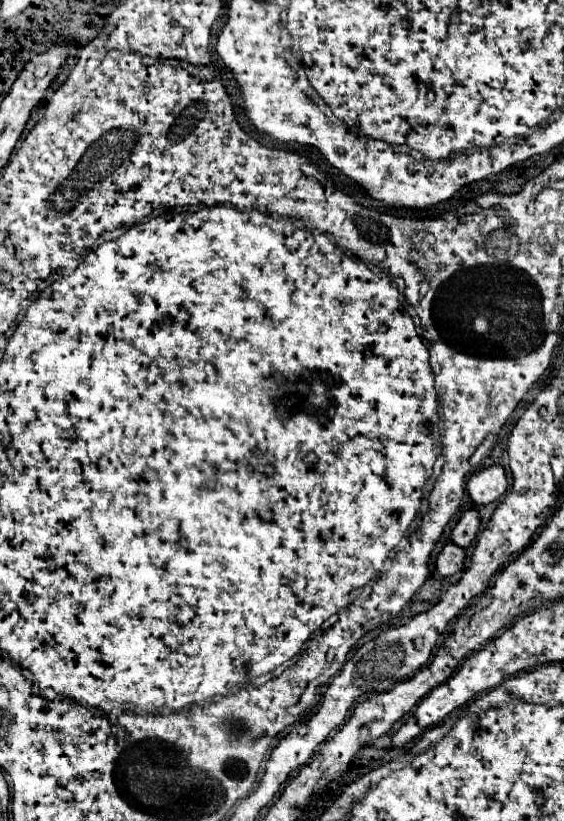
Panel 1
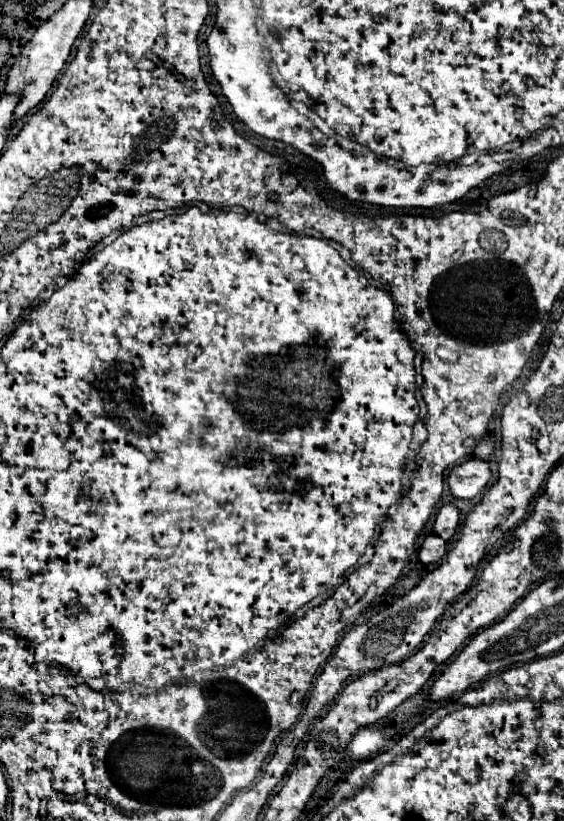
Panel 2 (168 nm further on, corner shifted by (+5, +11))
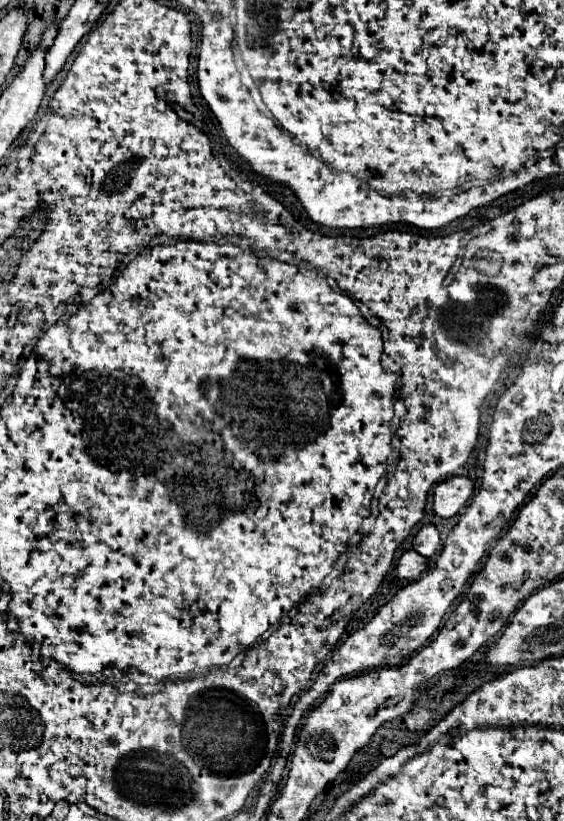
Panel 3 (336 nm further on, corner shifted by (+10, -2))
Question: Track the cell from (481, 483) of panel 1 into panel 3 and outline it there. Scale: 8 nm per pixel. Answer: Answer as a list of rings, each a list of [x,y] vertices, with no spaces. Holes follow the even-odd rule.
[[[449,477],[433,491],[433,511],[439,517],[453,517],[473,495],[473,481],[467,477]]]

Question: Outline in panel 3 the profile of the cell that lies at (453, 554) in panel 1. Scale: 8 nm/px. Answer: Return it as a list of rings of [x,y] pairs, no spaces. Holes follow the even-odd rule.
[[[405,551],[399,561],[397,561],[397,577],[399,579],[417,579],[427,571],[429,559],[415,553],[415,551]]]

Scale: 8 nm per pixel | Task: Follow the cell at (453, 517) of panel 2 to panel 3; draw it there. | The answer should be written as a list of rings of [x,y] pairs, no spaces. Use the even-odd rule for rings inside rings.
[[[423,525],[413,539],[413,551],[417,551],[423,557],[433,557],[439,551],[439,545],[441,539],[435,525]]]

